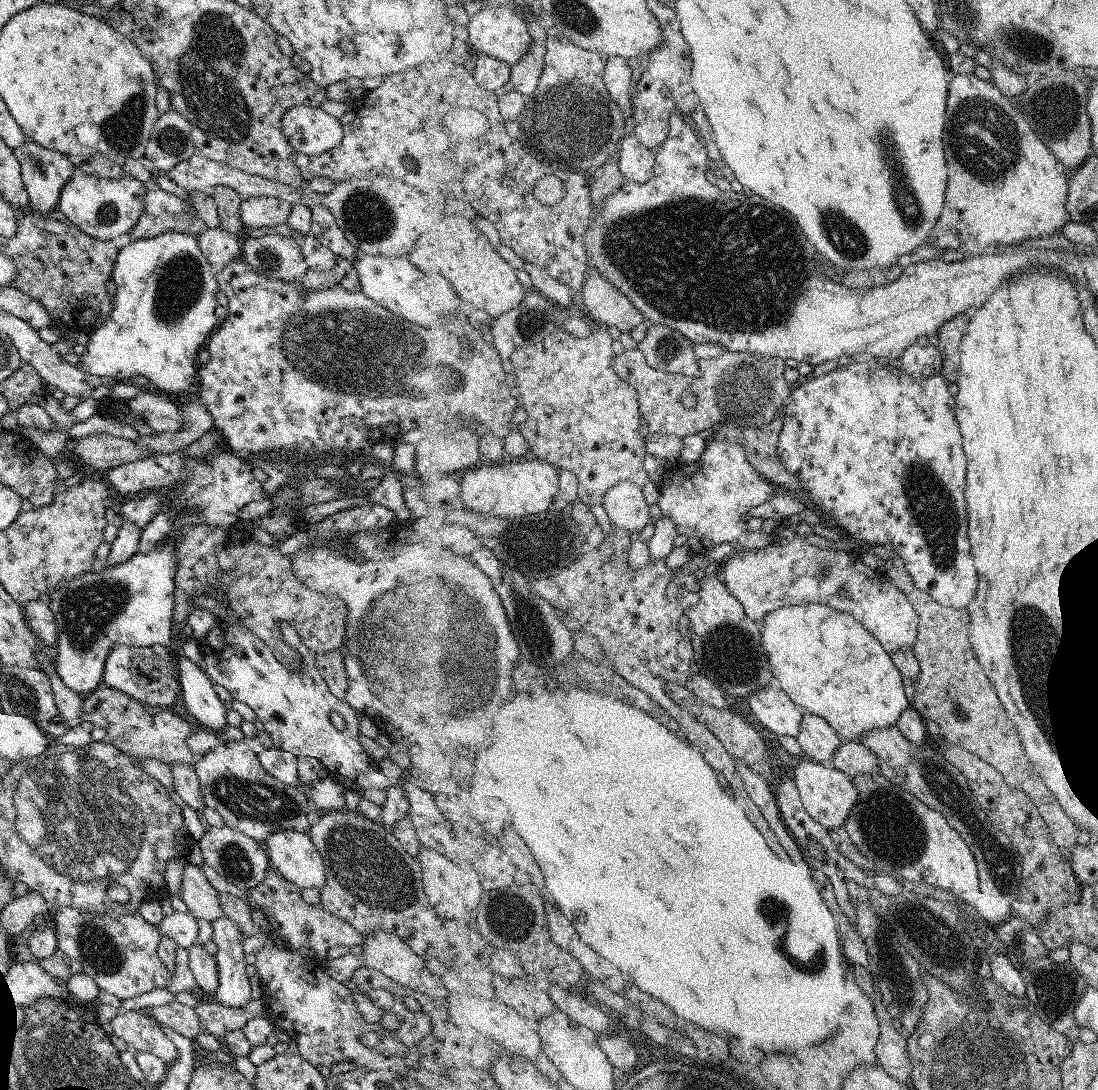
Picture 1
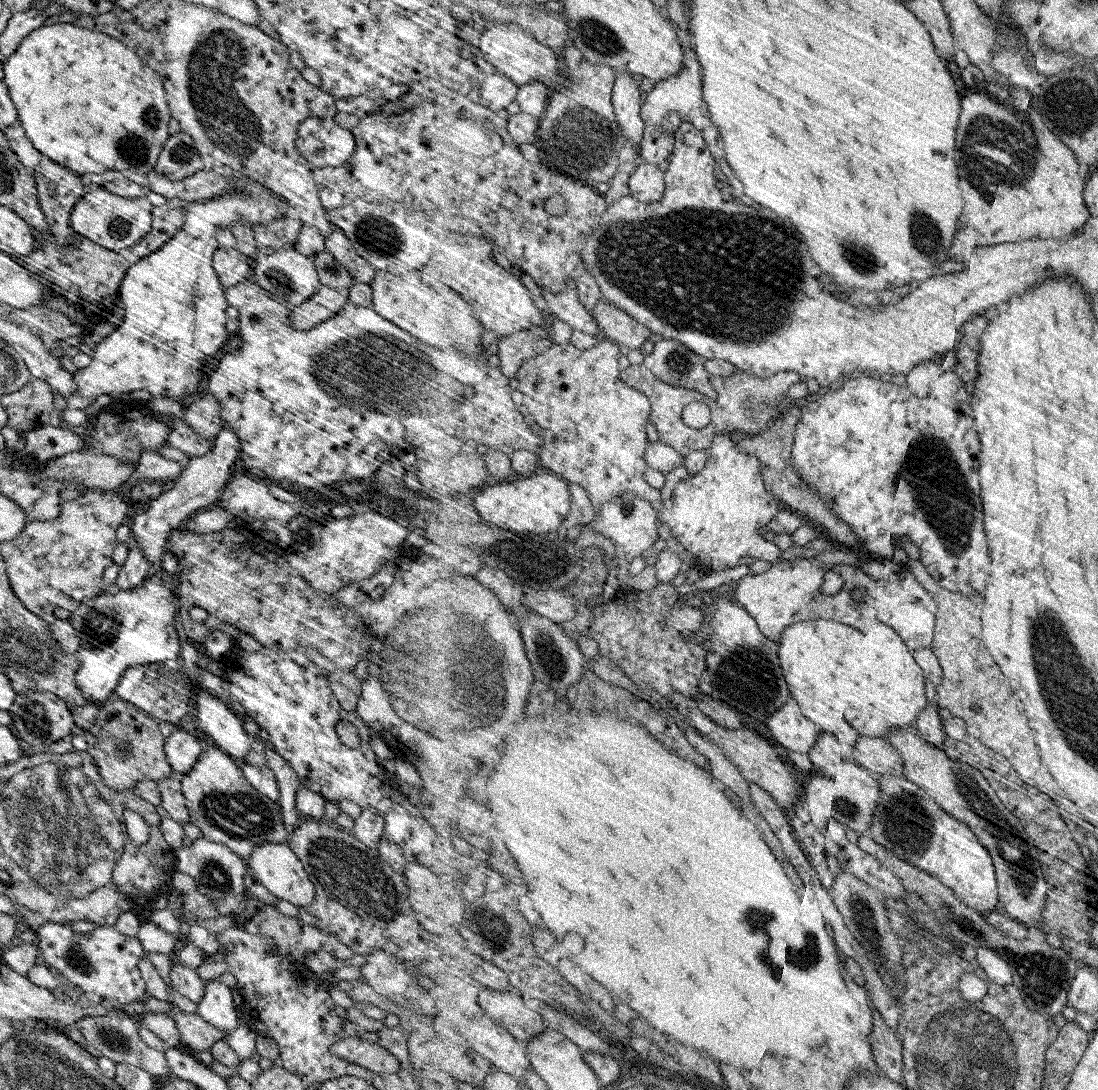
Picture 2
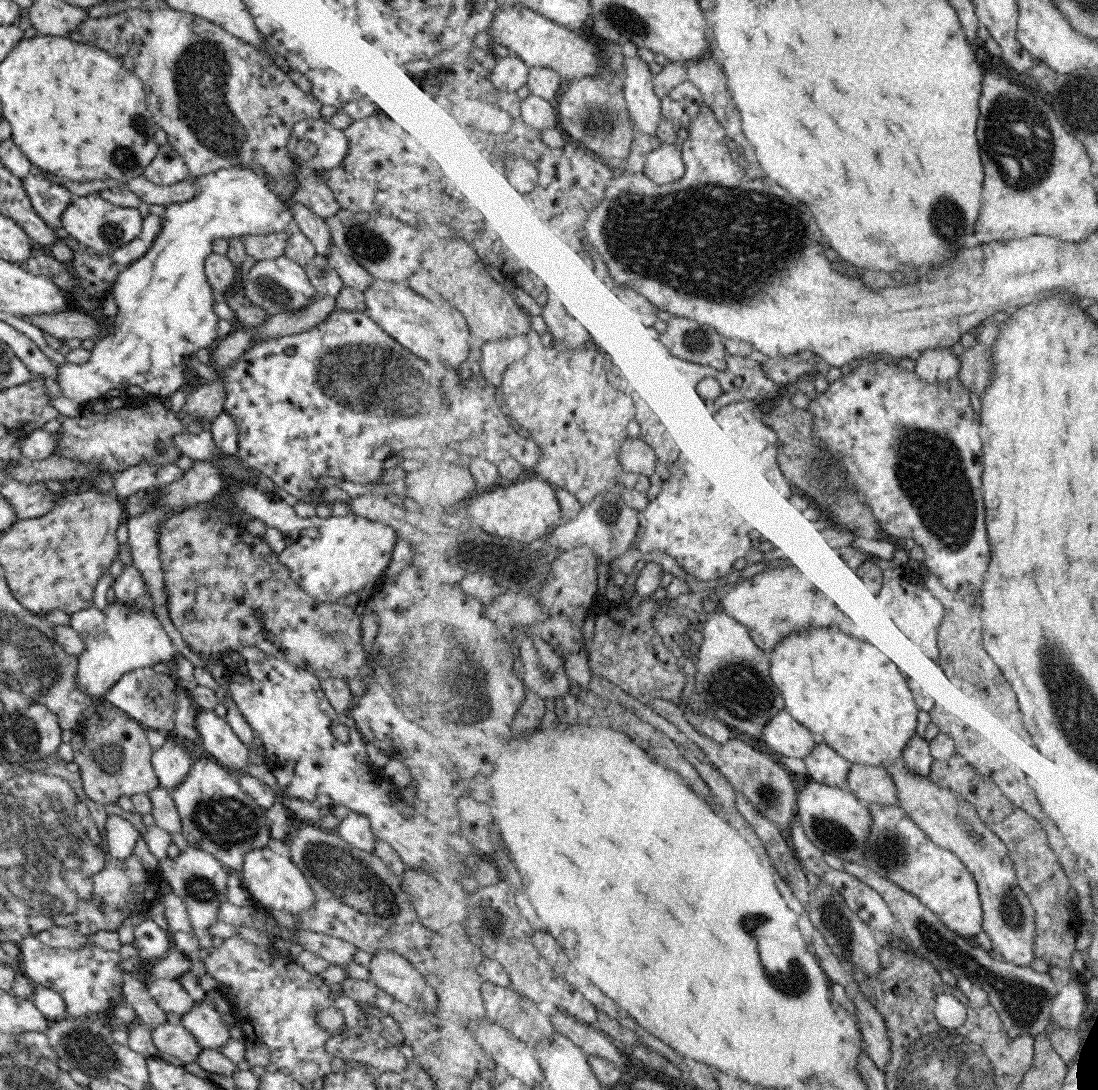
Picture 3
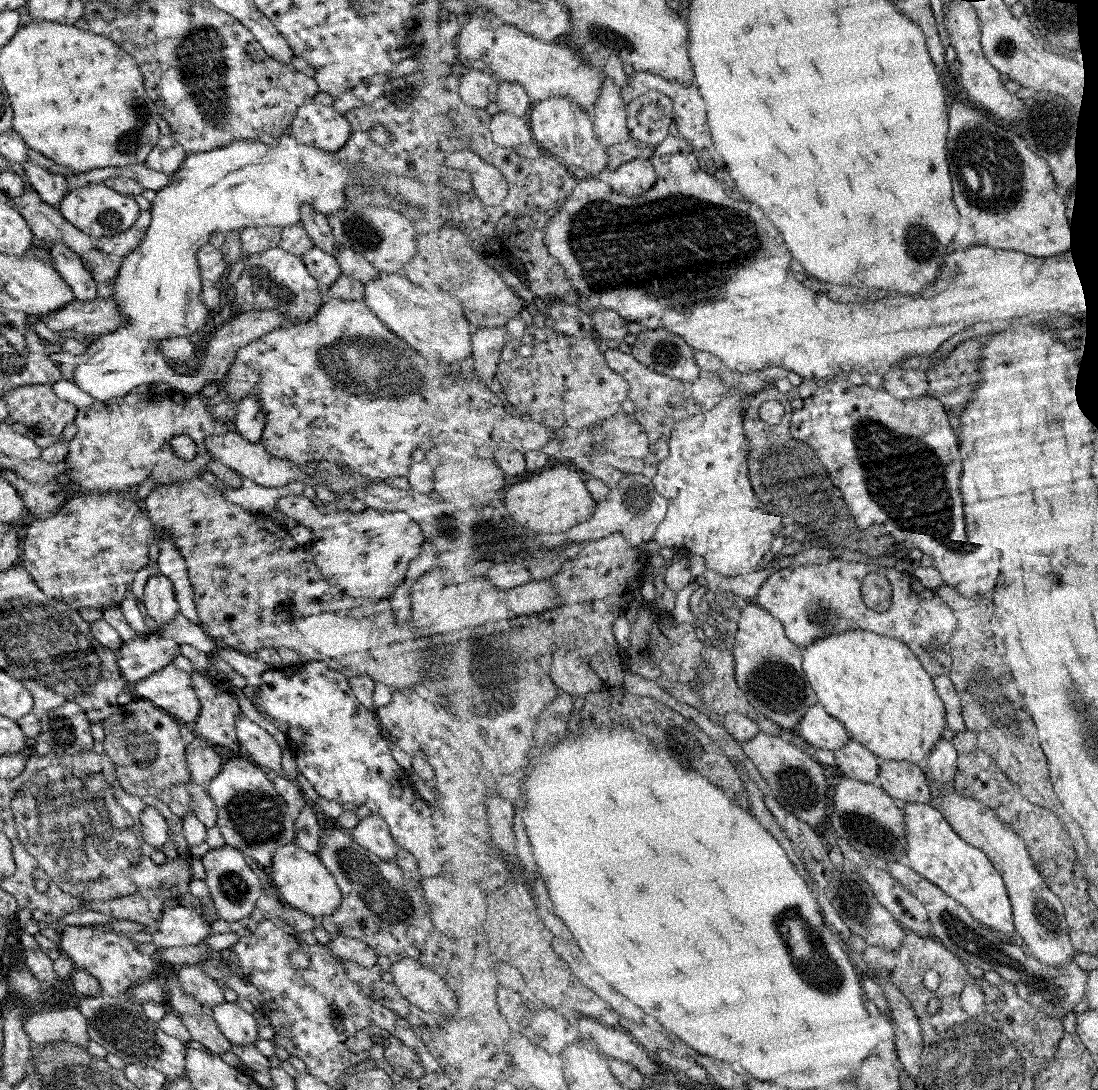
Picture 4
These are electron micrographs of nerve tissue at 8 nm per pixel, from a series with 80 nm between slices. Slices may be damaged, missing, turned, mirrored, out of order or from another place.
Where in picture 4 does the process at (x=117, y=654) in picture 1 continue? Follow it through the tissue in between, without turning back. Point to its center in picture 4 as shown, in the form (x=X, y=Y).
(x=170, y=690)

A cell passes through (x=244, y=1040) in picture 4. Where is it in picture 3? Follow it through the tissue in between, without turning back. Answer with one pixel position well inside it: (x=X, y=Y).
(x=202, y=1021)

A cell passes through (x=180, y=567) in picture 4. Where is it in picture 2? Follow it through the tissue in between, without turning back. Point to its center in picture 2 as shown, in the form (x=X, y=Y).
(x=197, y=488)

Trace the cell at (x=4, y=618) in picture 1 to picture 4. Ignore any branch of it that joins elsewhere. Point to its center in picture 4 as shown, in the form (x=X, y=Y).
(x=47, y=649)

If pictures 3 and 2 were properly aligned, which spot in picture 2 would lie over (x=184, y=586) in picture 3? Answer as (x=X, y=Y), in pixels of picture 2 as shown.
(x=191, y=587)

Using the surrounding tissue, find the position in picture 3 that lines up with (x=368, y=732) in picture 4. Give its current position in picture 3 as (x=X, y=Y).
(x=342, y=738)

